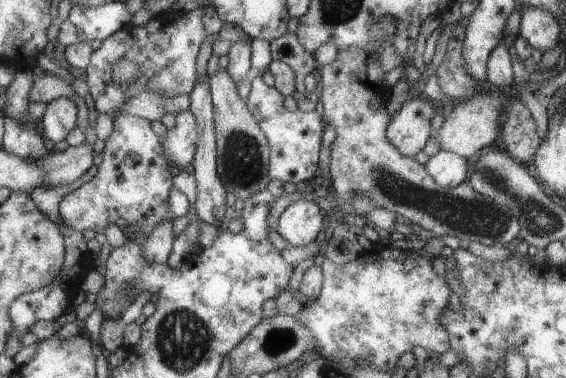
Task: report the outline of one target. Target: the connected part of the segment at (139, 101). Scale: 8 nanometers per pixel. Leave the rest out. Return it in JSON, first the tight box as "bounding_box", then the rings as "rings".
{"bounding_box":[121,90,191,122],"rings":[[[141,90],[139,96],[133,96],[123,106],[121,115],[129,114],[145,118],[150,122],[162,121],[165,114],[177,115],[189,108],[191,98],[188,95],[178,95],[172,98],[164,97],[155,92]]]}

